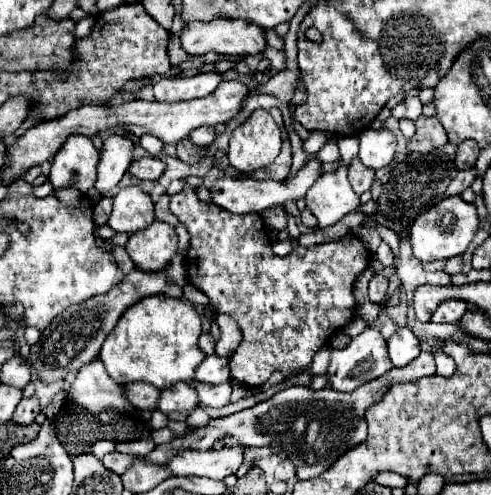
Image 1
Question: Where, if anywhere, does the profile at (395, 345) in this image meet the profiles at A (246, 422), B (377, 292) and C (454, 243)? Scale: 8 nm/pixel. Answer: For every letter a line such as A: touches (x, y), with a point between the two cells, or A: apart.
A: touches (407, 363)
B: apart
C: apart

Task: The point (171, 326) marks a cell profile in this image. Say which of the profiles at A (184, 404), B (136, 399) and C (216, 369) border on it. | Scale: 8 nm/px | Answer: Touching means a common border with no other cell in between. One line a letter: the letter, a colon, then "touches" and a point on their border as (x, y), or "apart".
A: touches (175, 383)
B: touches (143, 382)
C: touches (196, 366)

